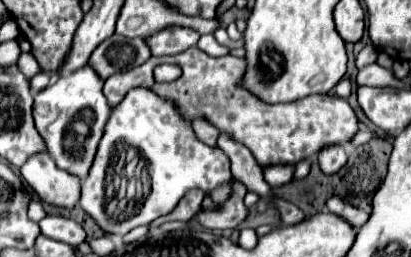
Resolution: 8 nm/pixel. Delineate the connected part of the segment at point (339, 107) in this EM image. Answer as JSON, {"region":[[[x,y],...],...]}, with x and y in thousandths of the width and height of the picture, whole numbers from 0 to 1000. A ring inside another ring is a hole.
{"region":[[[470,179],[426,218],[367,218],[353,249],[333,257],[328,272],[275,288],[255,311],[255,374],[265,405],[280,412],[280,397],[290,405],[304,358],[324,335],[372,342],[372,358],[421,381],[436,405],[436,428],[445,428],[445,444],[455,444],[460,467],[494,451],[533,506],[552,506],[577,553],[596,560],[616,591],[630,646],[723,638],[737,615],[771,607],[771,591],[796,560],[844,553],[869,514],[869,451],[844,405],[844,389],[805,366],[771,366],[703,405],[659,412],[620,381],[620,366],[611,366],[586,327],[596,272],[596,226],[577,226],[562,210],[518,226],[479,179]],[[387,249],[431,249],[445,280],[426,319],[382,327],[372,304],[372,272]]]}

